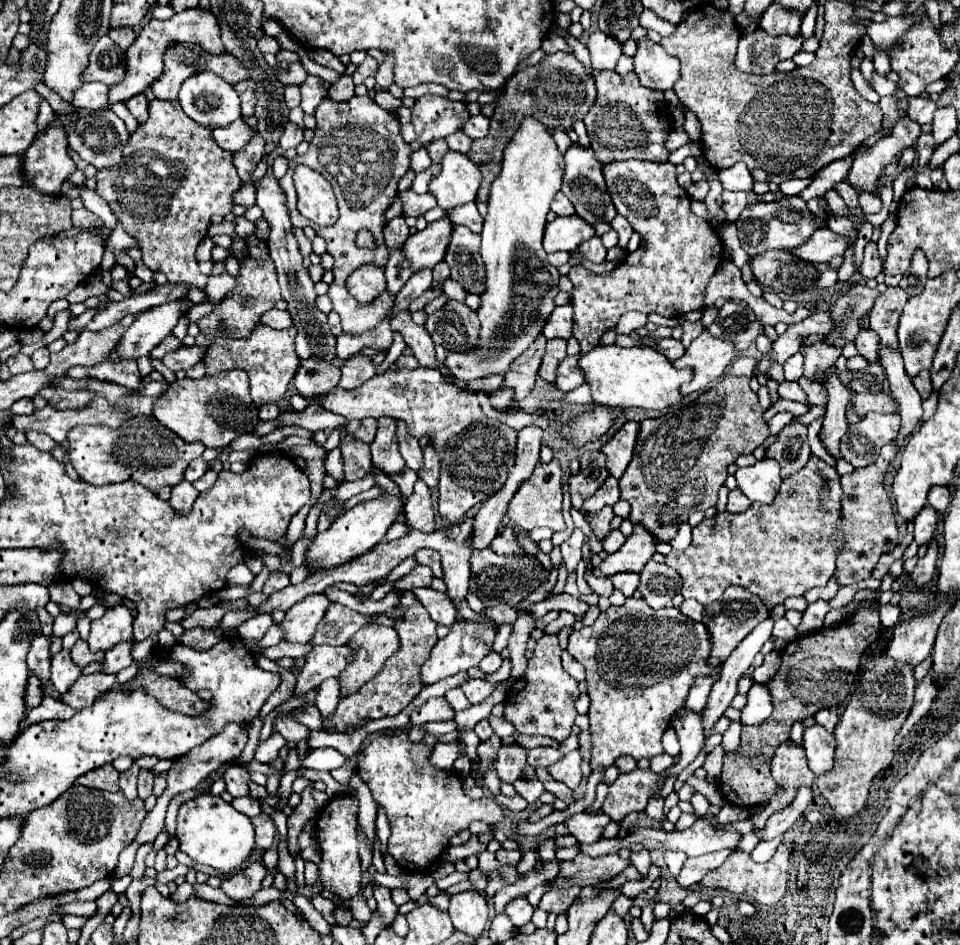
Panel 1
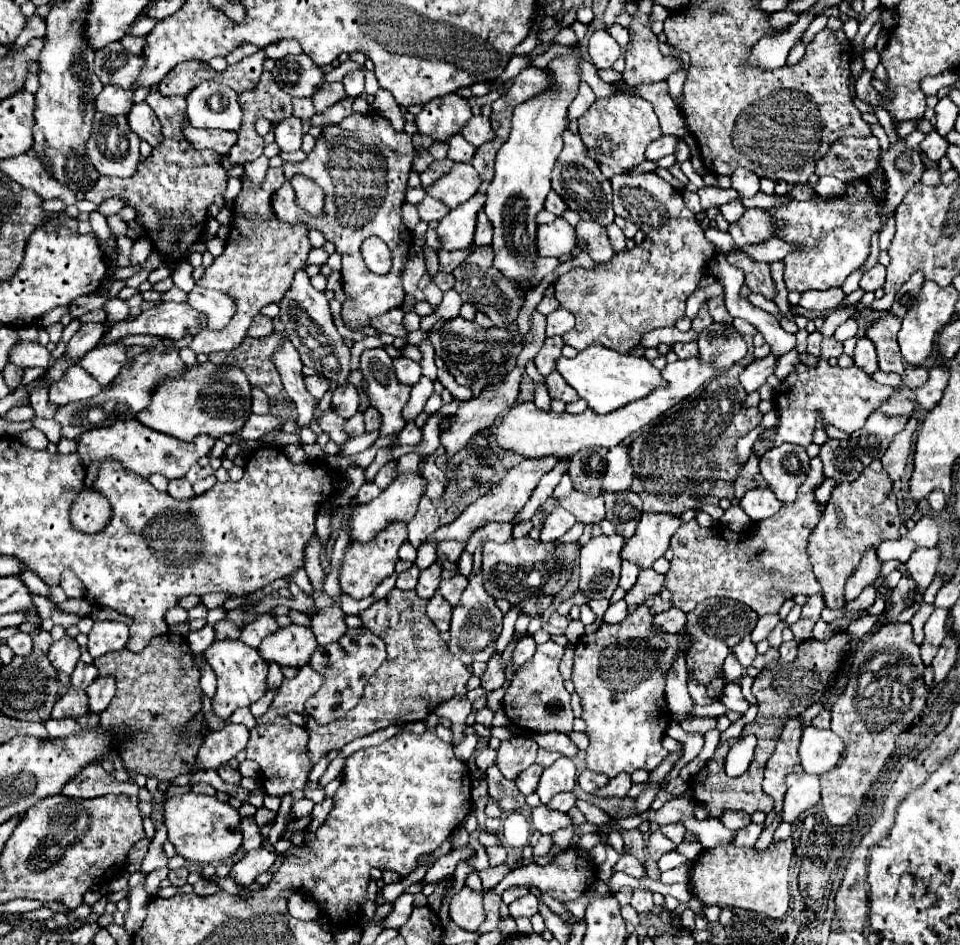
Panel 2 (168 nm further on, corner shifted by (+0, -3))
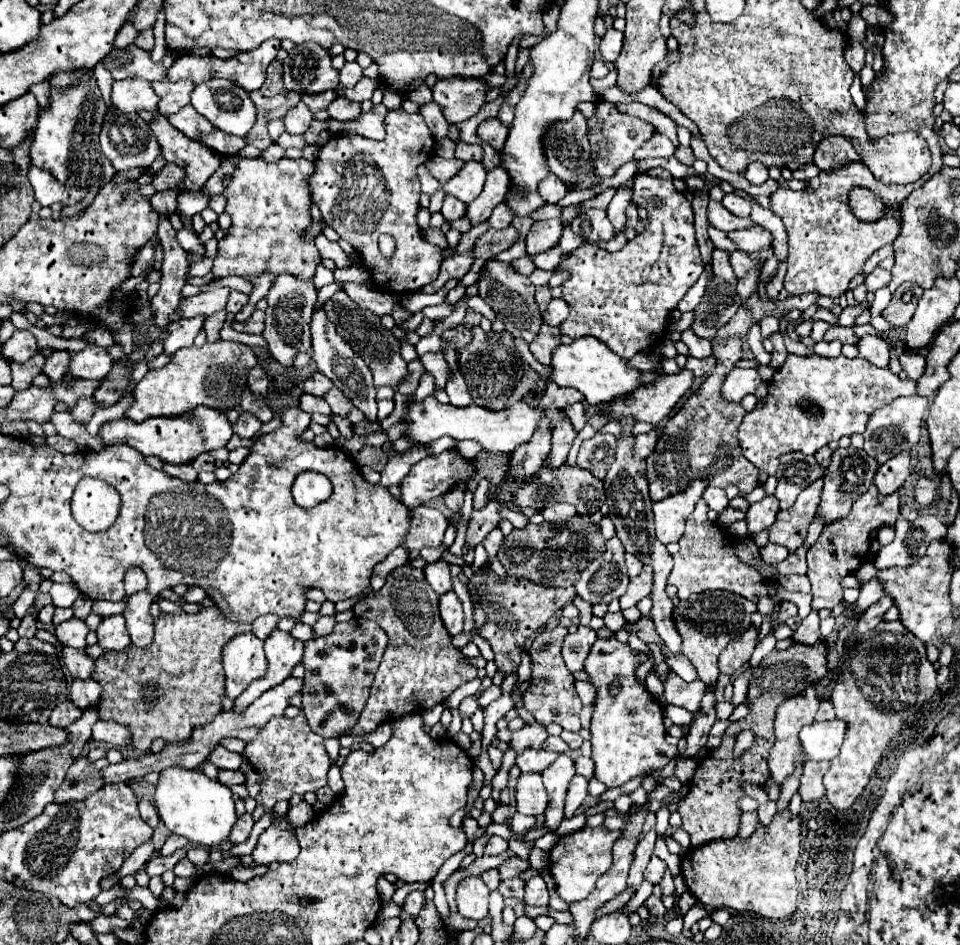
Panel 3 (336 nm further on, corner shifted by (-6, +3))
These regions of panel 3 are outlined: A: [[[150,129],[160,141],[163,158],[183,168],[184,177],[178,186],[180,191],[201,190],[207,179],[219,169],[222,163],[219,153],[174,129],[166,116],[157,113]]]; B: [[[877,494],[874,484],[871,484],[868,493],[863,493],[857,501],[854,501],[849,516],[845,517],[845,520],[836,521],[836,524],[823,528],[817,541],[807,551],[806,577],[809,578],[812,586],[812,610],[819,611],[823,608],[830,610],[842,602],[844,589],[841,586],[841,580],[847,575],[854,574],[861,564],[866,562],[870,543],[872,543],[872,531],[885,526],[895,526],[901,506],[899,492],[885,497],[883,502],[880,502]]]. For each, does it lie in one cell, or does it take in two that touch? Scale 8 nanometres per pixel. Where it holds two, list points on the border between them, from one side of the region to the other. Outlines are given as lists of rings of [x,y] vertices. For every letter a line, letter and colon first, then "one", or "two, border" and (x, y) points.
A: one
B: one

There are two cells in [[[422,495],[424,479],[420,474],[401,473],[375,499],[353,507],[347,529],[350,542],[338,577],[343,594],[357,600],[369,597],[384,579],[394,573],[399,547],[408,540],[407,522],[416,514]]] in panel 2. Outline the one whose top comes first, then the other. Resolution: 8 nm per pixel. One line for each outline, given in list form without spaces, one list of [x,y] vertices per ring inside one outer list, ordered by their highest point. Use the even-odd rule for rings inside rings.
[[[401,473],[396,476],[394,481],[382,490],[375,499],[353,507],[351,511],[351,519],[347,533],[349,533],[350,542],[369,543],[375,539],[375,536],[391,523],[402,522],[407,524],[409,520],[416,514],[420,496],[424,495],[424,479],[420,478],[420,474]]]
[[[397,522],[391,523],[369,543],[349,542],[338,577],[343,594],[357,600],[369,597],[384,579],[394,573],[395,563],[399,560],[397,552],[406,540],[408,540],[407,524]]]

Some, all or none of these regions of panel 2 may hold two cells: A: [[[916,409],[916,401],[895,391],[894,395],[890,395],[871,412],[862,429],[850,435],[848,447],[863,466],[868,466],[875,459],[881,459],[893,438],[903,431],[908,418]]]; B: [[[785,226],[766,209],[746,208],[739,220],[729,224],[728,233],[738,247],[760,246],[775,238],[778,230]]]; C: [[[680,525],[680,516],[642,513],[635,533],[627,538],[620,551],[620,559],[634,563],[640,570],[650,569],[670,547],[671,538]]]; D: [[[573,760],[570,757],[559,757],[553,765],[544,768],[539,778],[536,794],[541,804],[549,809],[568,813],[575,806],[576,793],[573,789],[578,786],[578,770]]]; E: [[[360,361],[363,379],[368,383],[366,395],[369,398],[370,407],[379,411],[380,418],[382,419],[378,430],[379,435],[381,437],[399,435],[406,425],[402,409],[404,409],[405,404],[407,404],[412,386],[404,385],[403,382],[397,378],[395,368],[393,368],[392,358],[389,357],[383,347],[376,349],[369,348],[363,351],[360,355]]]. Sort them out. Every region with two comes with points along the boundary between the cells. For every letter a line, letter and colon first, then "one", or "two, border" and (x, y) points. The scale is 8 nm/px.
A: two, border (875, 410), (884, 414), (903, 414), (908, 417)
B: one
C: one
D: two, border (572, 792), (562, 791), (557, 793), (547, 805)
E: one

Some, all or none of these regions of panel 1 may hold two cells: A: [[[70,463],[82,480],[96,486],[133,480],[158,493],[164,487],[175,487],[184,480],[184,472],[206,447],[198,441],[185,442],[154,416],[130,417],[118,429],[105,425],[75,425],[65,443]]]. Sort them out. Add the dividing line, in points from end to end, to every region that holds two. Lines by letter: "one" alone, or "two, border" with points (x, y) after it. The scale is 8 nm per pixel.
A: one

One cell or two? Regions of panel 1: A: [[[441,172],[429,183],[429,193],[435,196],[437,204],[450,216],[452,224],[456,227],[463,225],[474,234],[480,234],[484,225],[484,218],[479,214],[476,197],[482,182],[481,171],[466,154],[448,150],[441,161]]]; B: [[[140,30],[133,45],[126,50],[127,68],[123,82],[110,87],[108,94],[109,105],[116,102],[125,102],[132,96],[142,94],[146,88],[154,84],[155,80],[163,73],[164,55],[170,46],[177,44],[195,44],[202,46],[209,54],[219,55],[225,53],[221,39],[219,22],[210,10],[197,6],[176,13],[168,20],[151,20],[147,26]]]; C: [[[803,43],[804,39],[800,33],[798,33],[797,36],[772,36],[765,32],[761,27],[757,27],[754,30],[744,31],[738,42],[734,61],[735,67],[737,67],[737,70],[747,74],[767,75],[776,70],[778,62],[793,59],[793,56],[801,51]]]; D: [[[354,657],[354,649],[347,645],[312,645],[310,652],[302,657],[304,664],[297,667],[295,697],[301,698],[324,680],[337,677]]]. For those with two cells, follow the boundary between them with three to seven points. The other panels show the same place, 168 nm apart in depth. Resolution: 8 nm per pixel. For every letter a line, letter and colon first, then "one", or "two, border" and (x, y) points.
A: two, border (474, 201), (452, 207), (447, 212)
B: one
C: one
D: one

